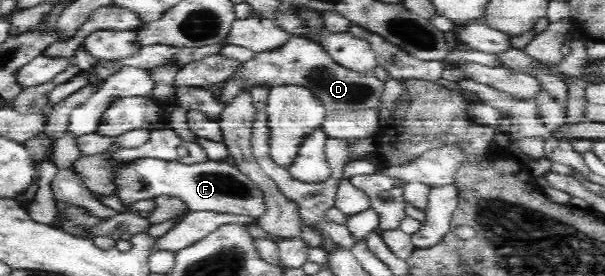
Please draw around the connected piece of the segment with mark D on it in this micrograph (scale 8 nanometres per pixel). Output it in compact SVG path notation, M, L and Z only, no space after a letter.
M293 35L280 49L259 52L259 56L247 61L244 69L240 69L223 91L222 101L230 101L240 94L250 92L254 115L264 112L267 106L269 89L280 86L298 86L309 91L316 98L320 106L324 106L324 113L352 113L360 110L376 110L384 83L374 75L359 75L345 69L336 63L327 50L320 49L316 42L308 38Z

